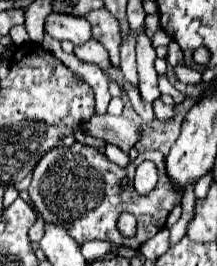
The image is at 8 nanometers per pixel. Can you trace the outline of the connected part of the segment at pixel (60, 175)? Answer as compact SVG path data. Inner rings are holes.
M73 144L69 148L53 148L49 150L49 154L41 158L41 162L33 170L33 180L27 192L37 212L43 216L43 220L49 224L65 226L79 244L87 240L105 240L105 242L113 242L115 246L141 248L141 244L145 244L165 226L169 212L181 200L181 194L173 190L173 186L169 184L171 182L165 174L165 156L161 152L140 153L126 168L119 168L95 148ZM144 160L155 162L159 172L159 182L149 192L149 196L139 196L133 188L135 171ZM123 178L129 178L127 186L123 186ZM121 212L135 214L137 218L135 238L123 238L117 232L117 218Z

